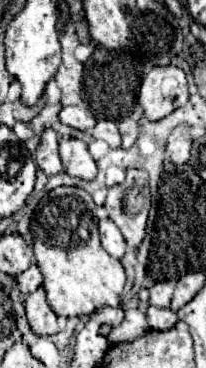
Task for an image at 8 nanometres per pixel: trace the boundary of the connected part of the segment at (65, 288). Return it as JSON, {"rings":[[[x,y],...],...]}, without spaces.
{"rings":[[[57,187],[43,197],[31,219],[33,249],[43,273],[47,303],[57,315],[81,317],[103,305],[117,305],[125,285],[125,269],[99,243],[99,229],[93,217],[95,203],[81,187]]]}

